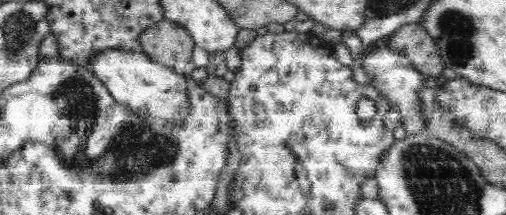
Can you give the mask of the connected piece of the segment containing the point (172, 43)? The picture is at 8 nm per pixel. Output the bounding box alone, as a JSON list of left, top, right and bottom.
[139,19,195,67]

